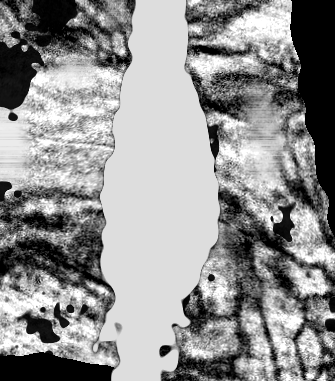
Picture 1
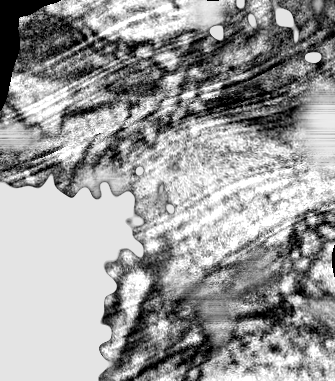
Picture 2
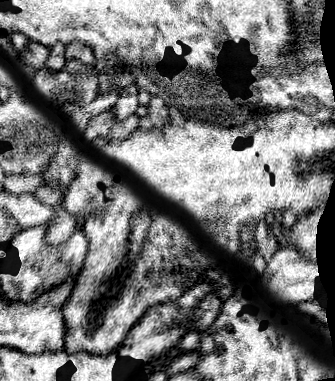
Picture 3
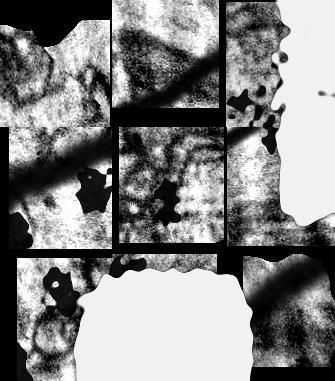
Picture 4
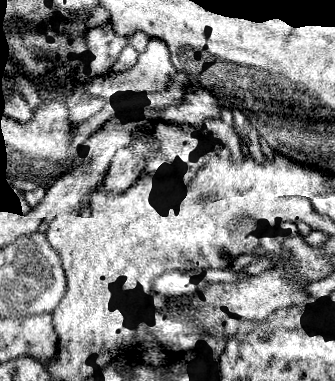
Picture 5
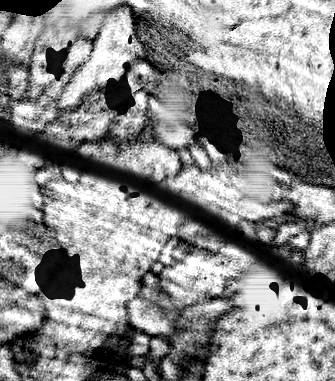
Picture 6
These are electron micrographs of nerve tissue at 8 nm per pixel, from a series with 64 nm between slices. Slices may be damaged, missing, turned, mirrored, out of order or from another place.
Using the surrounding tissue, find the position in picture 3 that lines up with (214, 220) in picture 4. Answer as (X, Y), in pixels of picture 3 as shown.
(276, 343)

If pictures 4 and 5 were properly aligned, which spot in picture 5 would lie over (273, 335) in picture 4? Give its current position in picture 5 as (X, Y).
(320, 150)

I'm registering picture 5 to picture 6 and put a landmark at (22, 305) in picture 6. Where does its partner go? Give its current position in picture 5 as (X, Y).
(29, 328)

